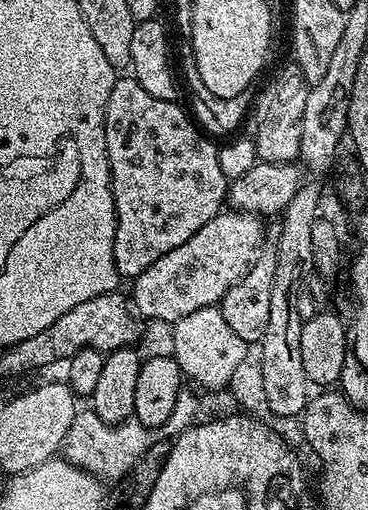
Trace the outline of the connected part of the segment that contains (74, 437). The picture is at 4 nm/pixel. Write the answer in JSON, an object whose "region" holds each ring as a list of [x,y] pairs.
{"region":[[[182,388],[175,399],[174,410],[170,418],[160,428],[146,427],[140,420],[135,418],[124,423],[112,425],[102,422],[90,408],[77,411],[74,422],[64,439],[62,449],[64,458],[72,465],[78,465],[84,472],[90,473],[97,479],[109,482],[108,480],[123,479],[137,462],[156,442],[166,438],[175,438],[188,428],[204,424],[209,419],[210,412],[206,410],[205,402],[188,388]]]}

